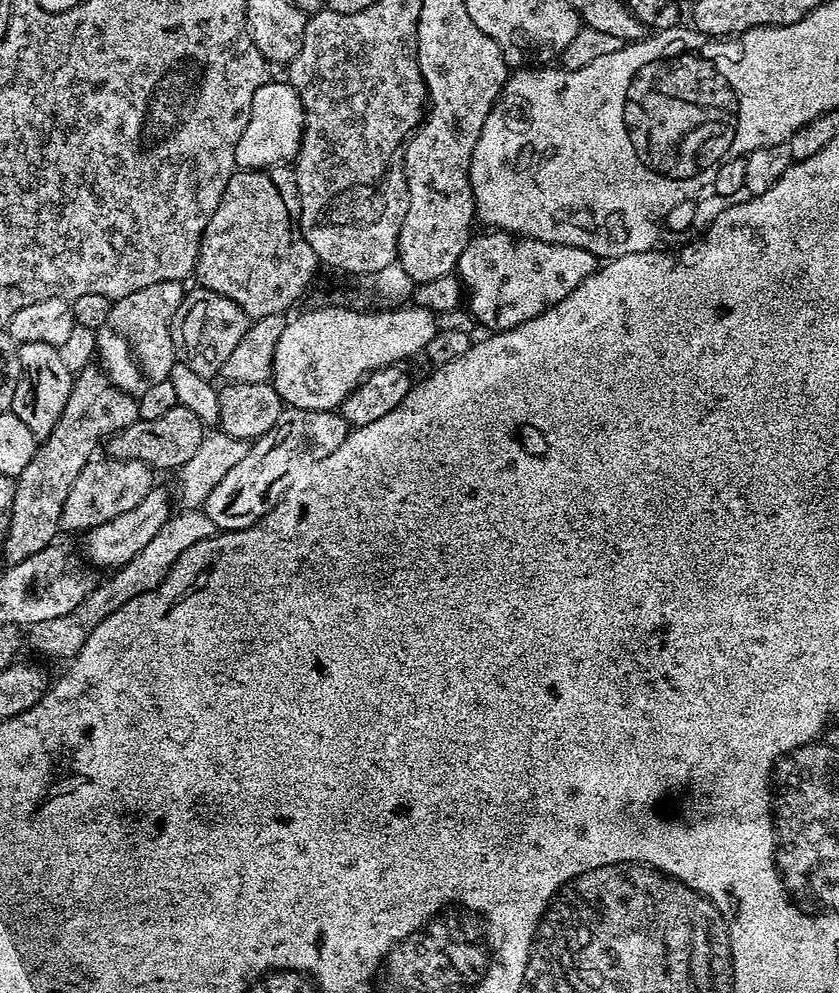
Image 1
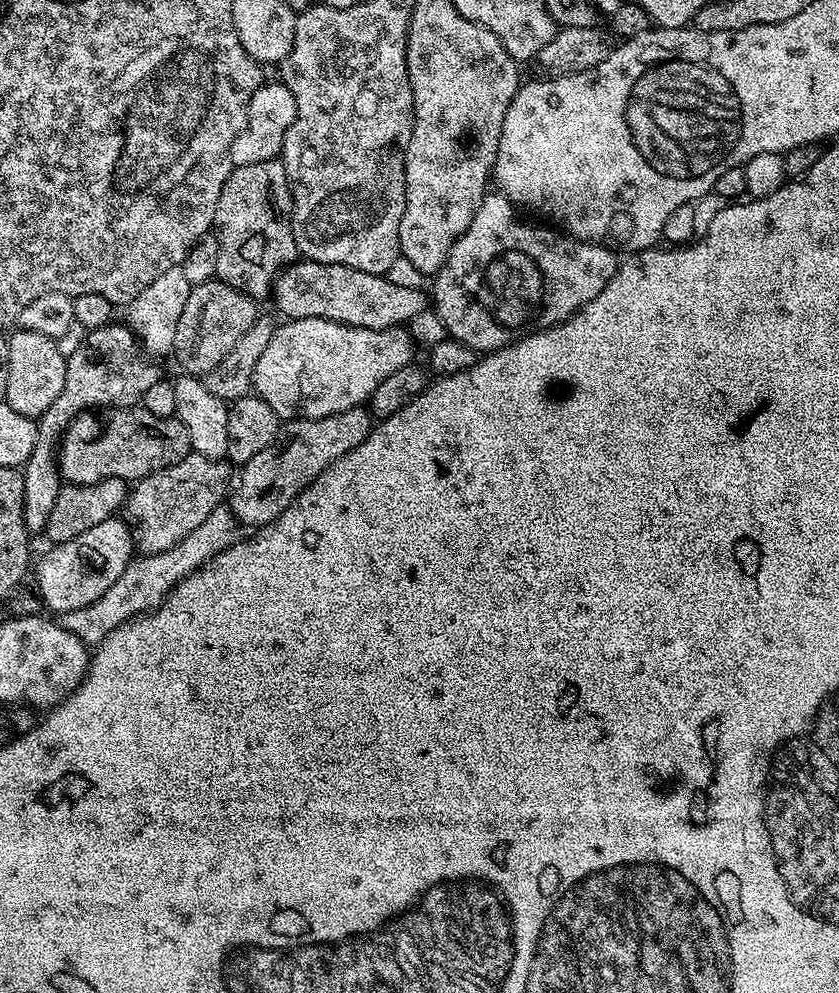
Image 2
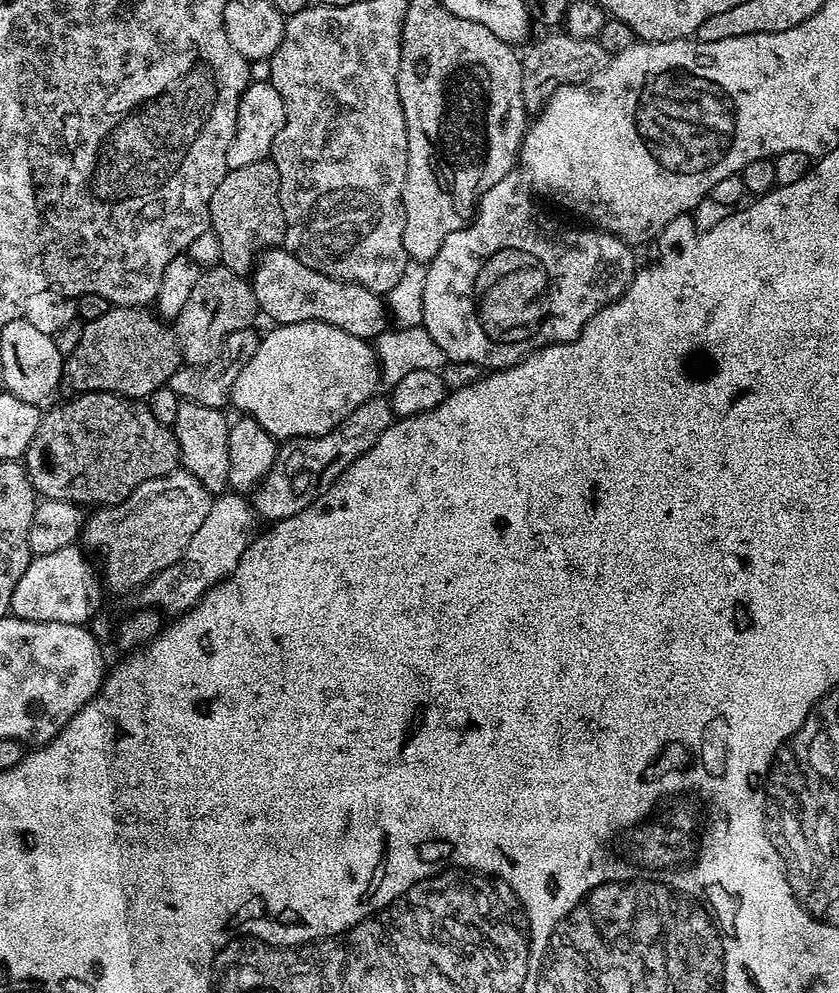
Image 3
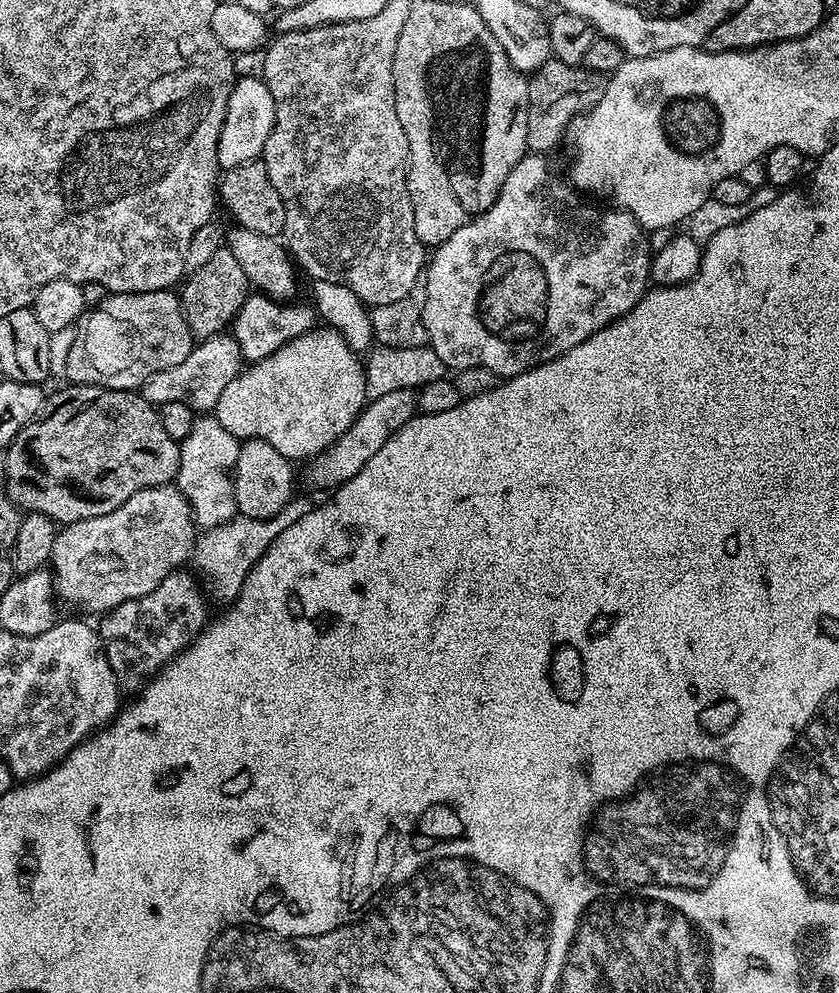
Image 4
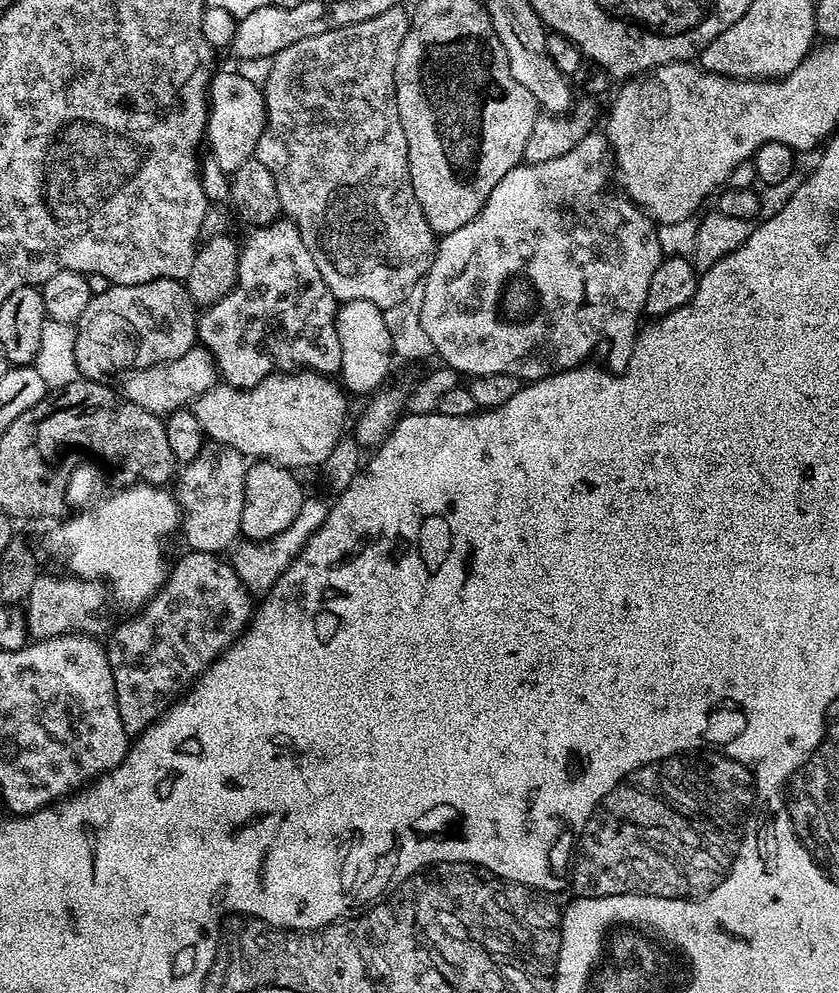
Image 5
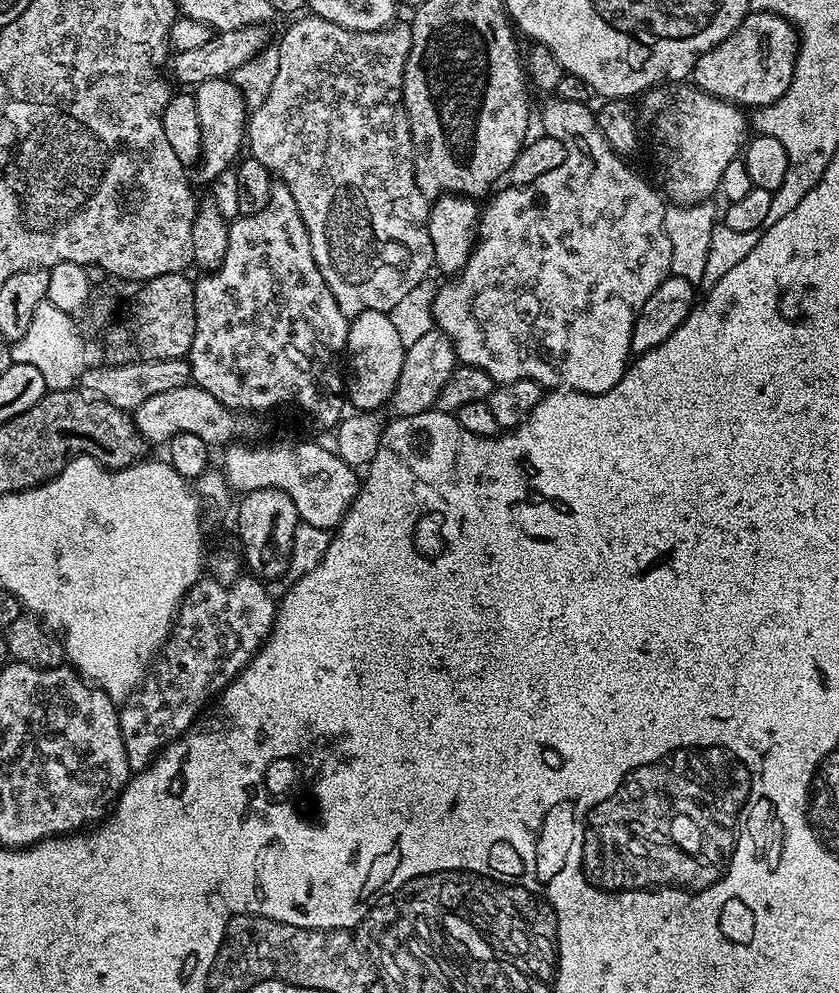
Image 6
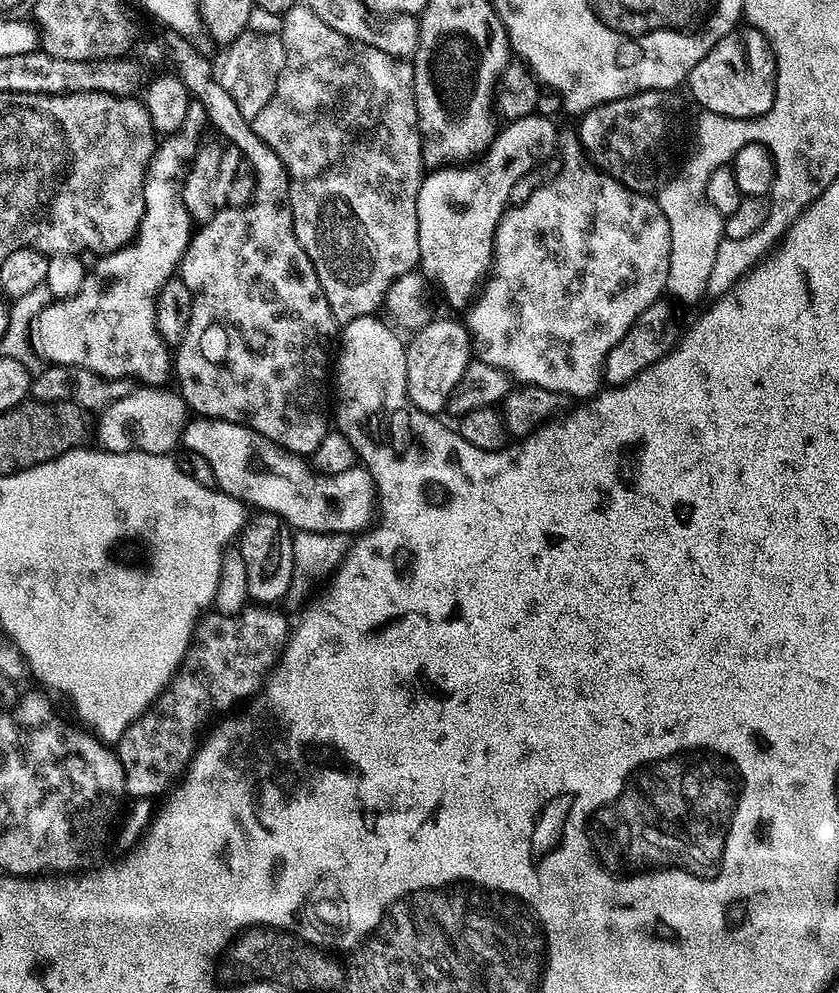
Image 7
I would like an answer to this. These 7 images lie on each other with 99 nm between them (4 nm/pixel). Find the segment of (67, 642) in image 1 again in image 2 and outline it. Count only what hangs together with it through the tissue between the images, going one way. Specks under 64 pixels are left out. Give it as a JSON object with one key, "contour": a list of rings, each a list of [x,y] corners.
{"contour":[[[216,507],[200,526],[195,527],[177,545],[161,553],[134,558],[128,563],[126,570],[122,570],[118,582],[114,582],[114,586],[110,586],[110,590],[106,590],[106,594],[102,594],[98,602],[90,602],[90,606],[61,613],[58,623],[83,644],[101,644],[109,634],[118,630],[118,626],[122,626],[133,616],[142,616],[145,612],[155,610],[172,593],[172,588],[178,586],[178,582],[182,582],[194,570],[203,568],[210,558],[235,544],[238,539],[236,528],[238,529],[238,521],[231,507]]]}

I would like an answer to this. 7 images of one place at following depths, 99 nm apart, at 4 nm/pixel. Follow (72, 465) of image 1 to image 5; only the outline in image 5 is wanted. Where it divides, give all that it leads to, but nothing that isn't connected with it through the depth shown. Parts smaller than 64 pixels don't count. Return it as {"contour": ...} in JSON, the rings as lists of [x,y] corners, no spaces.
{"contour":[[[158,278],[141,284],[113,284],[110,290],[90,298],[86,310],[82,310],[82,318],[76,321],[74,327],[74,362],[79,375],[86,380],[104,382],[112,378],[108,376],[119,377],[133,368],[165,364],[174,358],[182,358],[186,350],[197,347],[198,305],[192,300],[186,284],[179,280]]]}

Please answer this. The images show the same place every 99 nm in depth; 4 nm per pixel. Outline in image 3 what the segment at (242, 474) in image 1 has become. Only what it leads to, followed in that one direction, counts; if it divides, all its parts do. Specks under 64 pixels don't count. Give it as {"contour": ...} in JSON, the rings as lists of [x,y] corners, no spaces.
{"contour":[[[377,394],[371,396],[366,402],[362,402],[362,406],[358,406],[358,410],[354,410],[337,428],[326,434],[321,436],[298,436],[295,440],[283,441],[276,453],[274,466],[264,475],[255,492],[251,493],[250,503],[257,517],[264,519],[265,516],[268,522],[275,522],[285,520],[302,510],[306,510],[306,506],[310,506],[310,502],[317,500],[339,476],[344,475],[344,471],[359,456],[366,454],[366,450],[370,450],[370,446],[374,446],[376,439],[394,423],[392,405],[385,397],[383,400],[382,396]]]}

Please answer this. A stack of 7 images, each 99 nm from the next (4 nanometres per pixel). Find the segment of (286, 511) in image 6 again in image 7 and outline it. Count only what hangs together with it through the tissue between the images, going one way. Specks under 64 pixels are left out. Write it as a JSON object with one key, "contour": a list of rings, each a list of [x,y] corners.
{"contour":[[[257,511],[255,515],[253,520],[251,517],[245,523],[244,530],[238,537],[238,549],[246,562],[248,595],[257,605],[276,606],[292,590],[294,532],[284,523],[283,518],[272,512]]]}

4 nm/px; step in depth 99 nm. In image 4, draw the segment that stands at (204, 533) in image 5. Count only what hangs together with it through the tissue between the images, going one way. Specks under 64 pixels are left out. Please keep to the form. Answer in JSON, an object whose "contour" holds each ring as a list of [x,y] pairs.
{"contour":[[[202,414],[179,445],[179,470],[174,484],[187,498],[195,523],[207,530],[232,520],[237,515],[233,474],[236,471],[240,441],[221,426],[215,415]]]}

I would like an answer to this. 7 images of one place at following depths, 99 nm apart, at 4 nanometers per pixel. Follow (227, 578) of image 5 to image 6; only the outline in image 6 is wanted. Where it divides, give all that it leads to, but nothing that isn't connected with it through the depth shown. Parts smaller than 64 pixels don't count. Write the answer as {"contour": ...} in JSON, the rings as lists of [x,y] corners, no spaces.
{"contour":[[[241,574],[232,584],[223,584],[213,578],[201,578],[188,591],[187,597],[176,611],[168,640],[152,661],[139,688],[131,692],[119,709],[122,746],[126,746],[128,767],[133,773],[143,772],[168,744],[183,736],[193,727],[200,711],[207,709],[214,698],[254,658],[254,654],[266,642],[276,621],[277,597],[268,593],[269,585],[251,575]]]}

